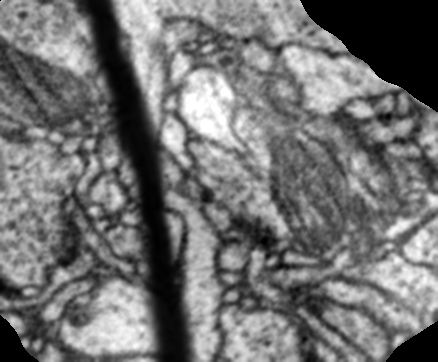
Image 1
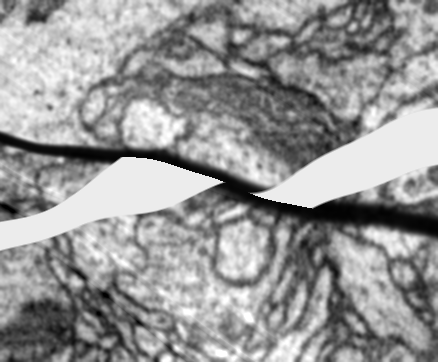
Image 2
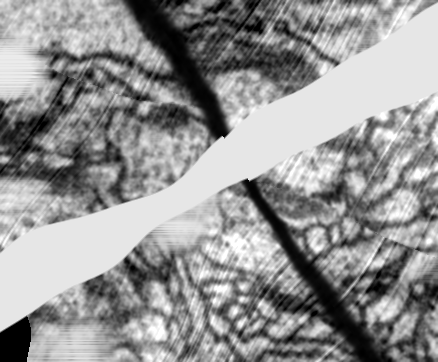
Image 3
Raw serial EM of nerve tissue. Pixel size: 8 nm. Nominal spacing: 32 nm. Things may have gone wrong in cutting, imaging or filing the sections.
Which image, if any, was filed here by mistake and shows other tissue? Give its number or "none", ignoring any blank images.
none

